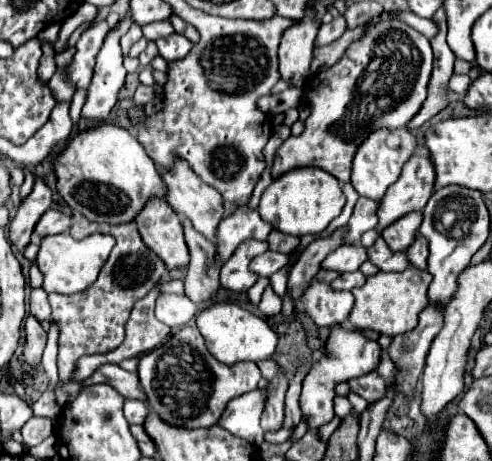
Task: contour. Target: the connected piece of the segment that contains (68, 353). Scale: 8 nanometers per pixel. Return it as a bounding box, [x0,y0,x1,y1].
[49,217,165,381]

